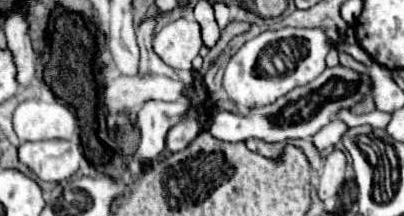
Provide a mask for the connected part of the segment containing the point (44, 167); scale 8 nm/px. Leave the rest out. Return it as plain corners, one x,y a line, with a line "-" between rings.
71,140
25,142
19,148
19,160
45,182
63,182
79,170
83,150

